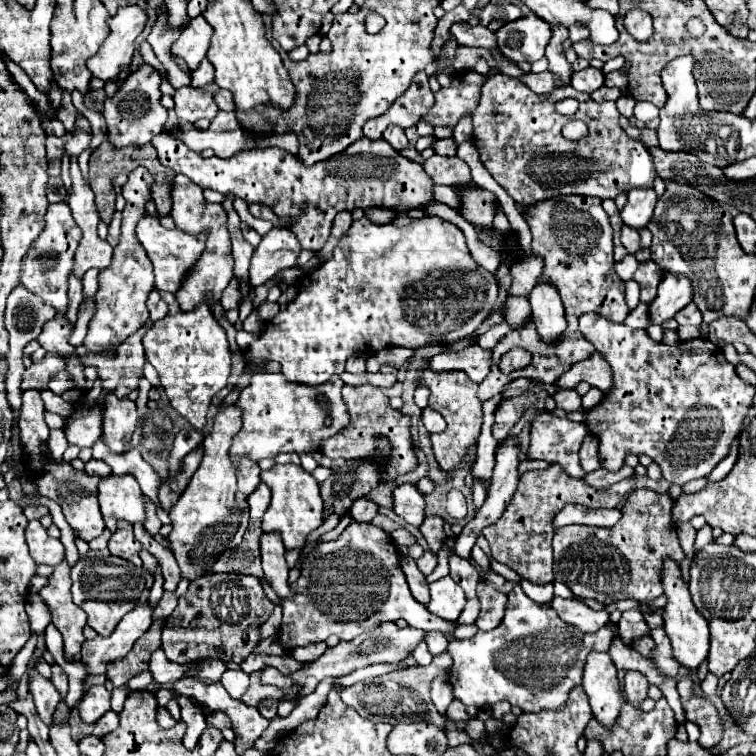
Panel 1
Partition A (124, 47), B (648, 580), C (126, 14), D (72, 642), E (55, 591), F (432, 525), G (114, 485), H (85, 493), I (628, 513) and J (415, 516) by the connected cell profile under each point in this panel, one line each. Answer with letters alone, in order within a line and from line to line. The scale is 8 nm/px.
A C
B I
D E
F
G
H
J

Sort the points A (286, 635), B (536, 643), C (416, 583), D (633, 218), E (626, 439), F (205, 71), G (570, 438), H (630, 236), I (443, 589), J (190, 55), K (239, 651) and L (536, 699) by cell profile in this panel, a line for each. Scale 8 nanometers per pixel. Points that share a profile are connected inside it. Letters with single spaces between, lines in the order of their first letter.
A
B L
C
D
E
F
G
H
I
J
K

